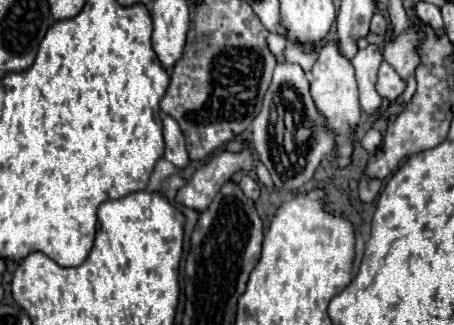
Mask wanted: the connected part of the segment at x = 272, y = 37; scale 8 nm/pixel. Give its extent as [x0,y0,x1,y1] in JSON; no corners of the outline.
[267,34,287,62]

